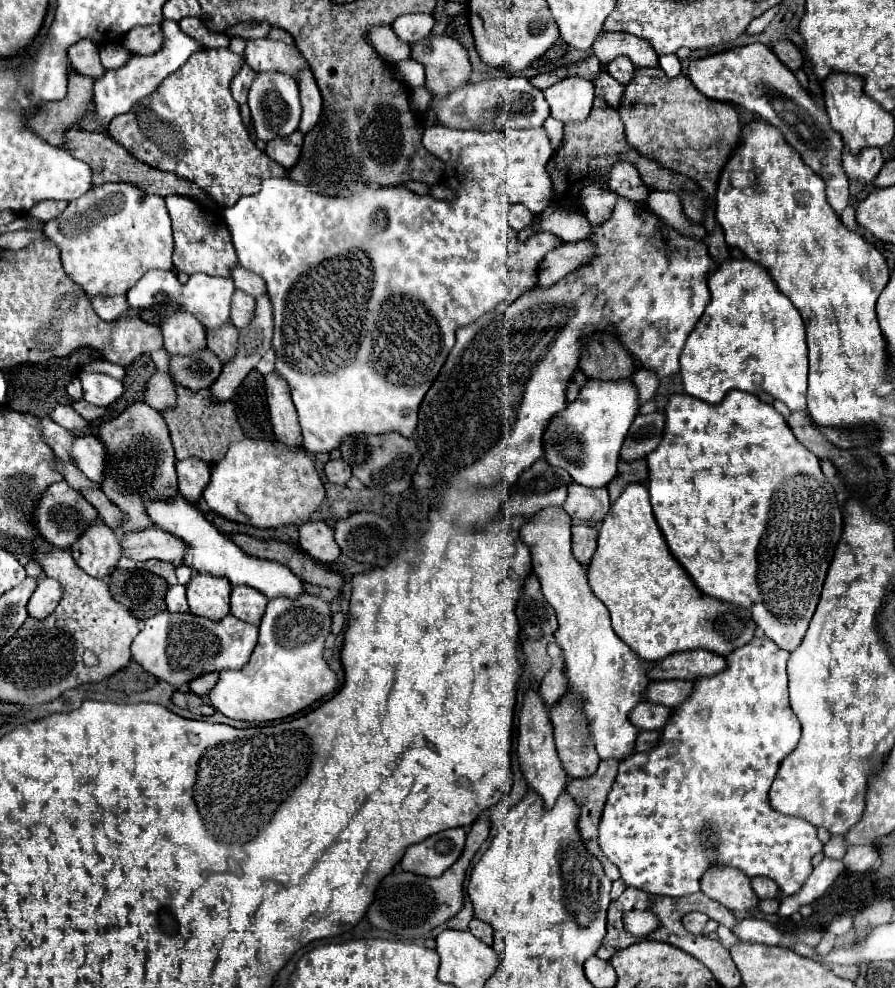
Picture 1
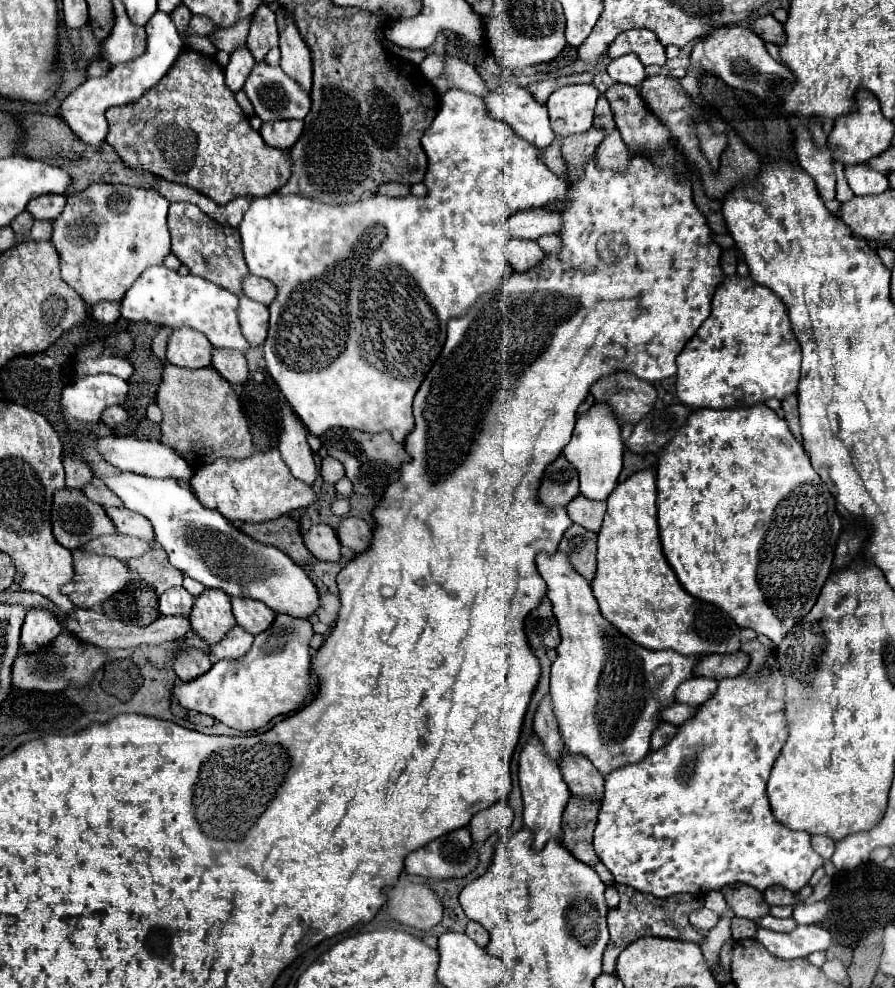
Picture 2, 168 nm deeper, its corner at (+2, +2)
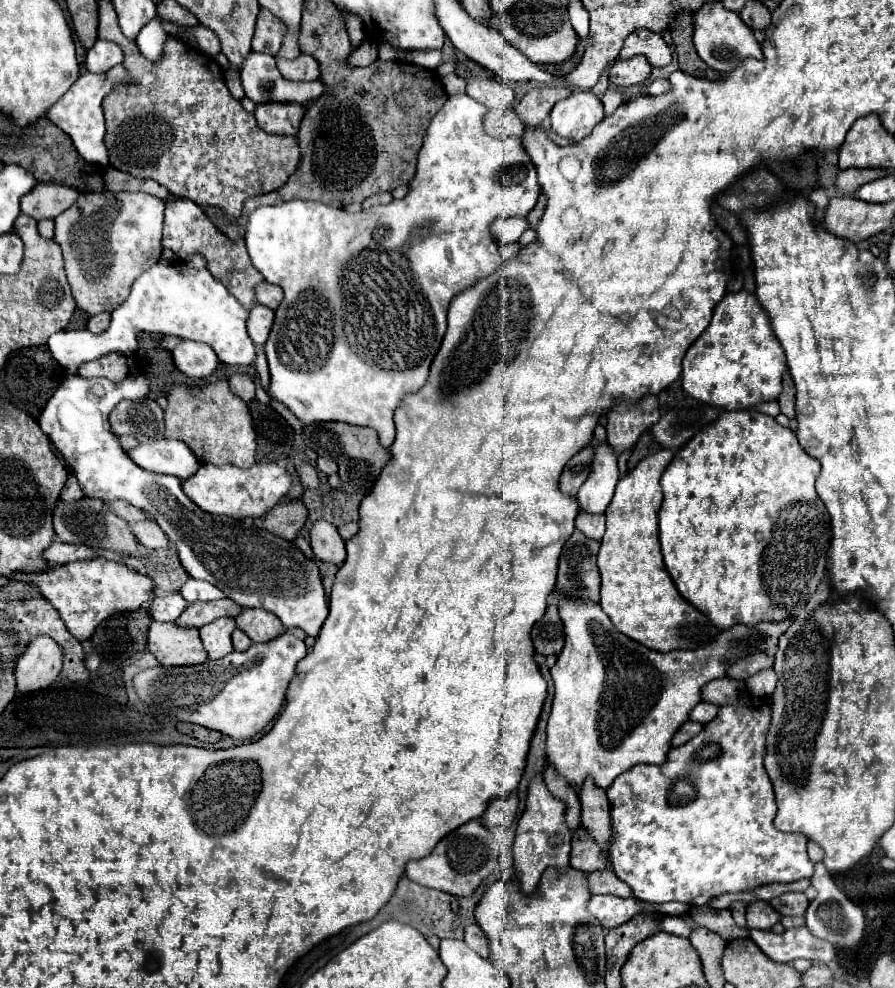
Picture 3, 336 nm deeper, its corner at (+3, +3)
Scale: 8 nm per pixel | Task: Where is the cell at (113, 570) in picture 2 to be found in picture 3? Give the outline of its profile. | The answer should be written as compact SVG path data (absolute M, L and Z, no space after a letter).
M104 557L72 561L52 571L44 573L16 573L11 580L34 583L42 591L42 595L58 609L66 629L78 641L88 641L94 629L110 615L122 611L138 611L142 609L154 589L154 581L148 575L128 569L116 561L108 561Z

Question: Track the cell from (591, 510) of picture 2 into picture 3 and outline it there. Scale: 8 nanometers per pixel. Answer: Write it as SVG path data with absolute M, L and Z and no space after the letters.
M580 511L576 517L576 529L582 531L590 539L602 539L606 527L604 527L604 517L602 515L588 515L586 511Z

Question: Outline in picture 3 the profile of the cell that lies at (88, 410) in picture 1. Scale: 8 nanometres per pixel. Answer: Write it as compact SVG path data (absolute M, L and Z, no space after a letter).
M152 399L120 401L110 413L110 425L116 435L132 435L140 443L164 437L162 409Z

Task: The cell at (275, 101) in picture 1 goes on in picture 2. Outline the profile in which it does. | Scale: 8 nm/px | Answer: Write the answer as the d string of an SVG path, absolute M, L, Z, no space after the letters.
M267 62L255 64L255 68L249 74L243 90L249 96L251 104L255 106L255 114L263 122L273 122L273 120L303 120L307 116L307 112L309 112L309 104L311 104L309 94L303 92L295 80L291 80L289 76L285 76L285 72L279 66L271 66Z

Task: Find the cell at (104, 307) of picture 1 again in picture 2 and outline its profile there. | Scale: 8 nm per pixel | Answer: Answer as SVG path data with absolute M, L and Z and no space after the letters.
M101 300L99 304L95 304L91 308L93 318L101 324L113 324L121 318L121 310L119 310L119 302L109 302L109 300Z

